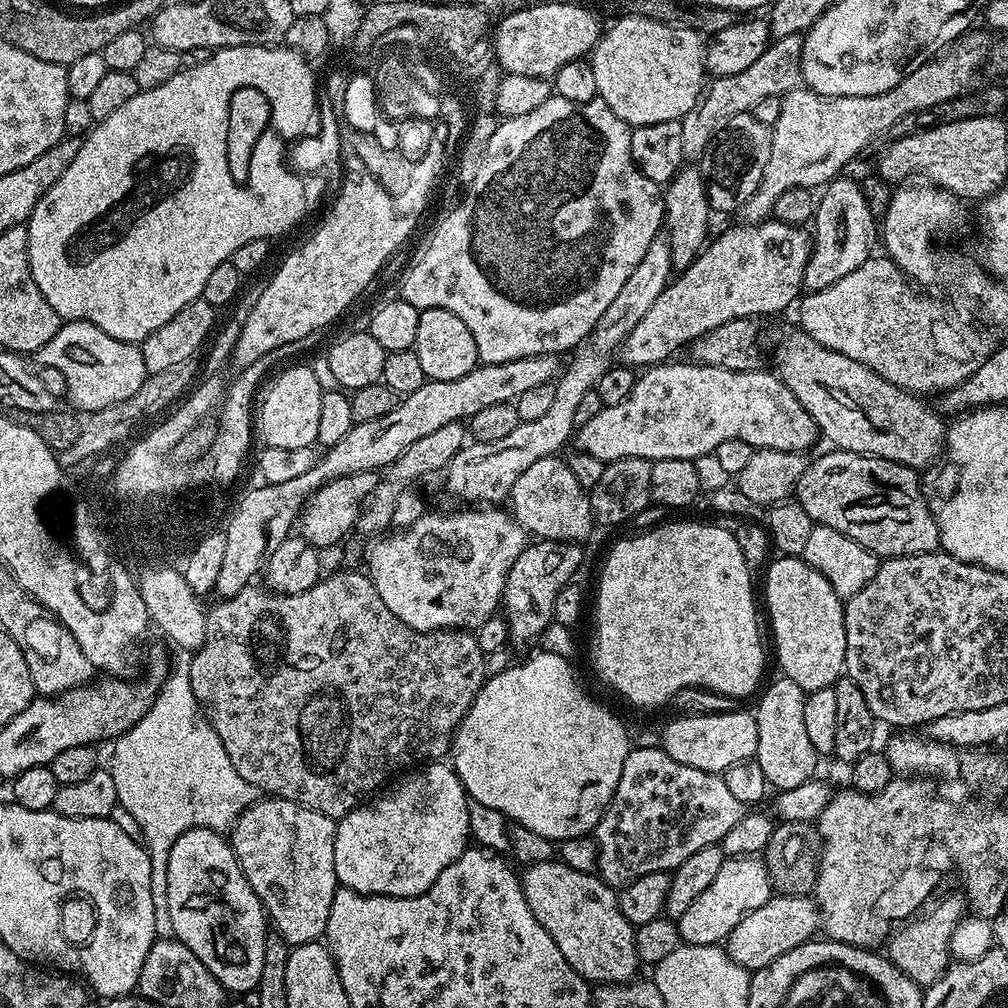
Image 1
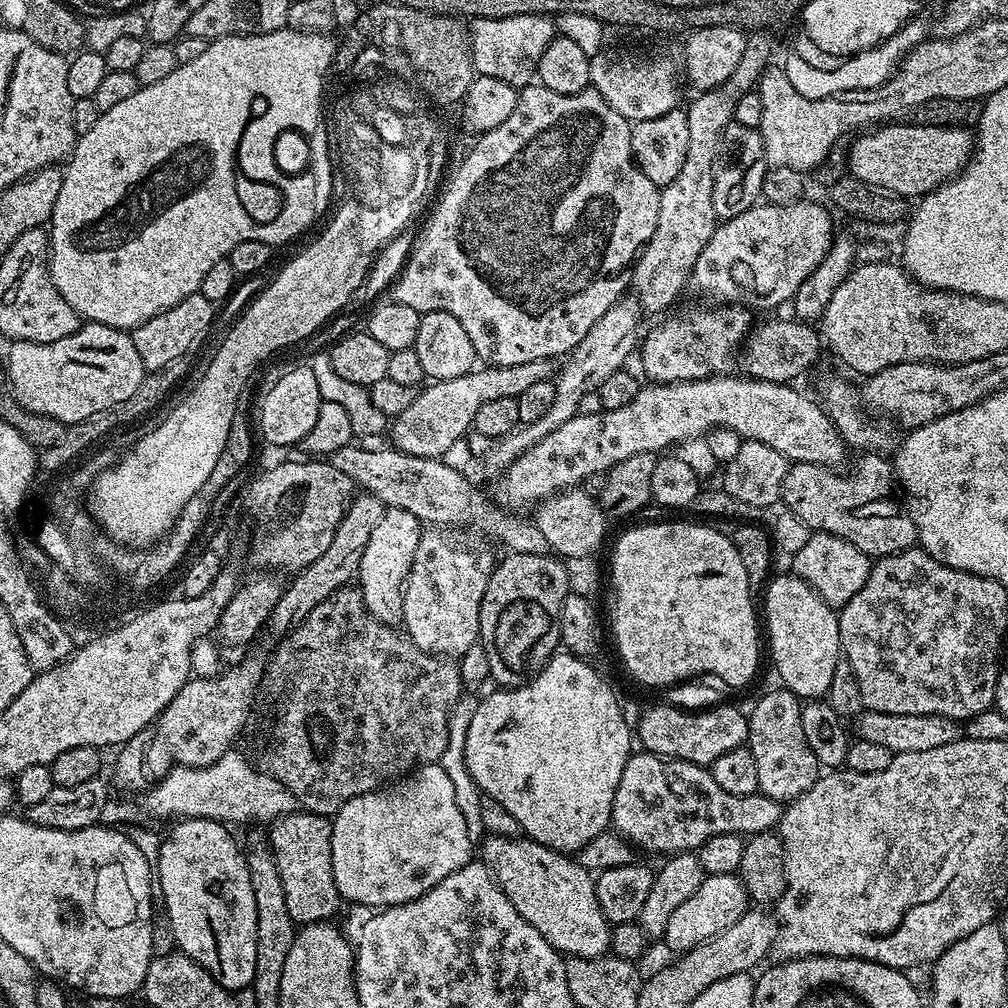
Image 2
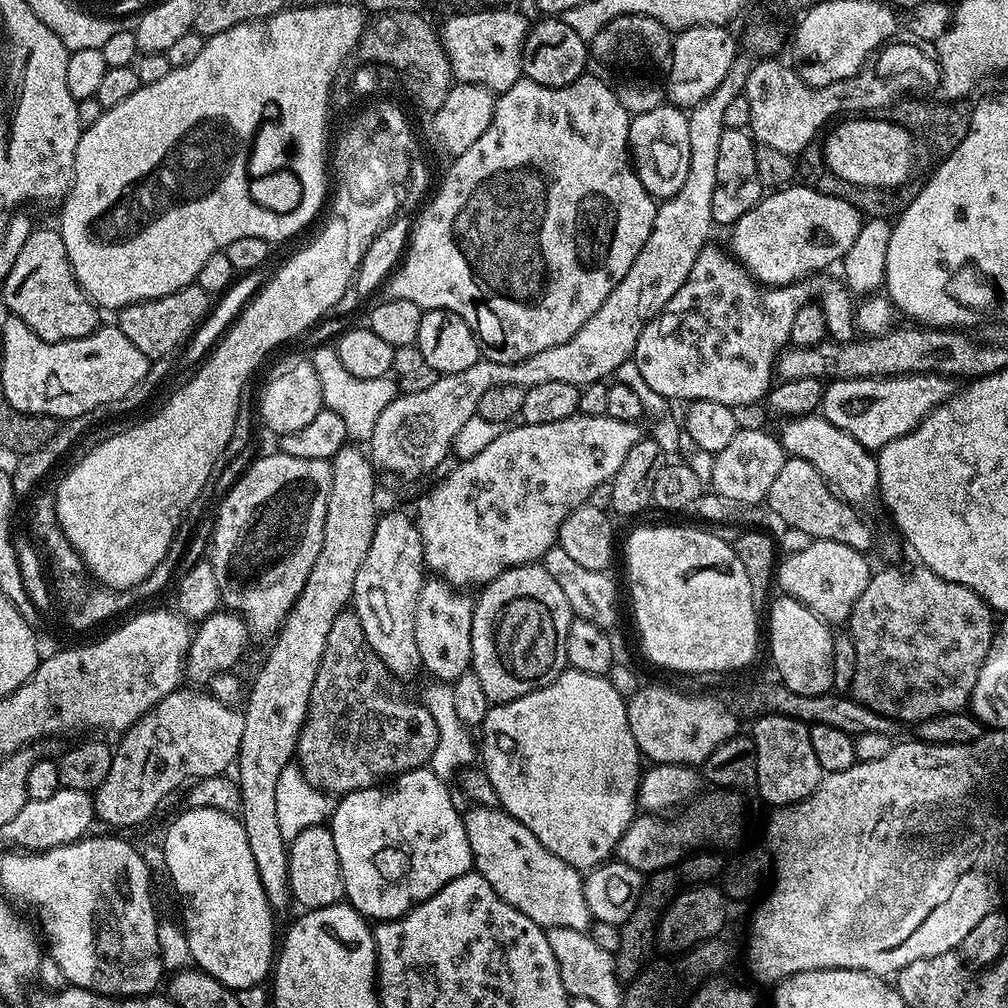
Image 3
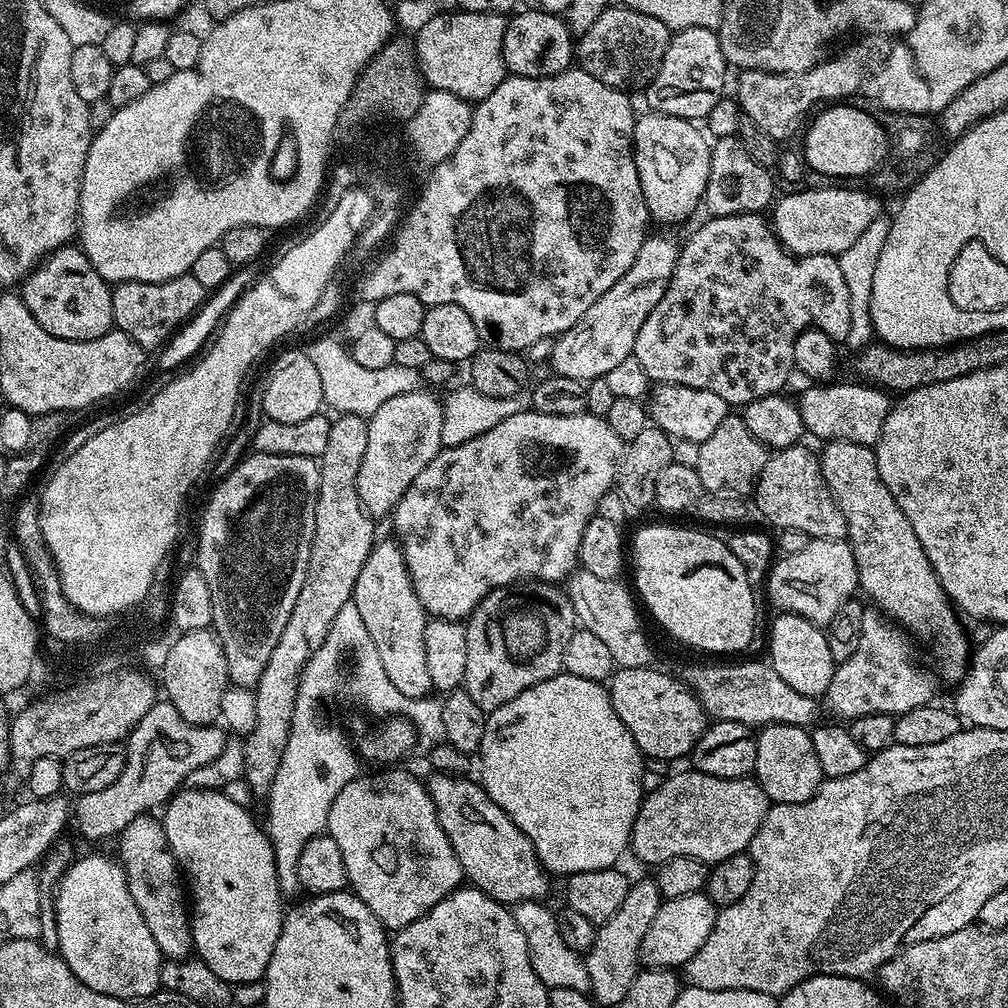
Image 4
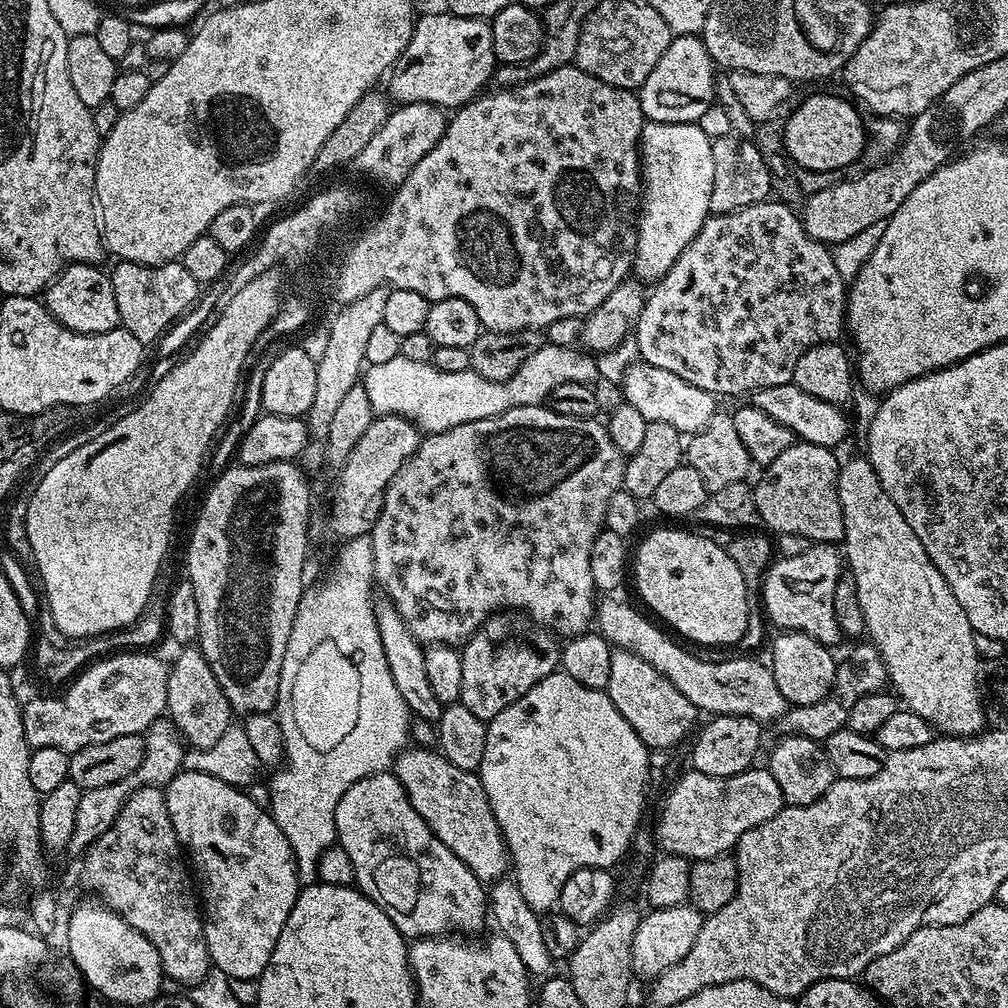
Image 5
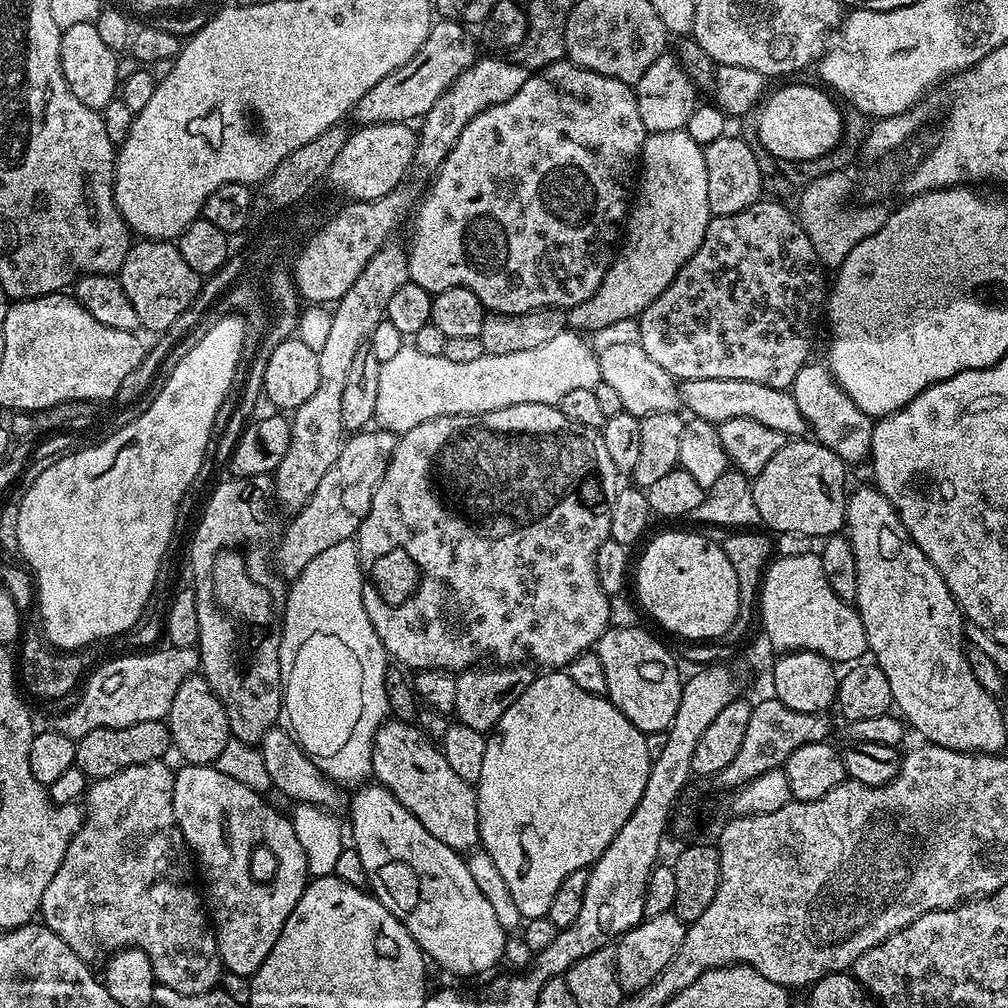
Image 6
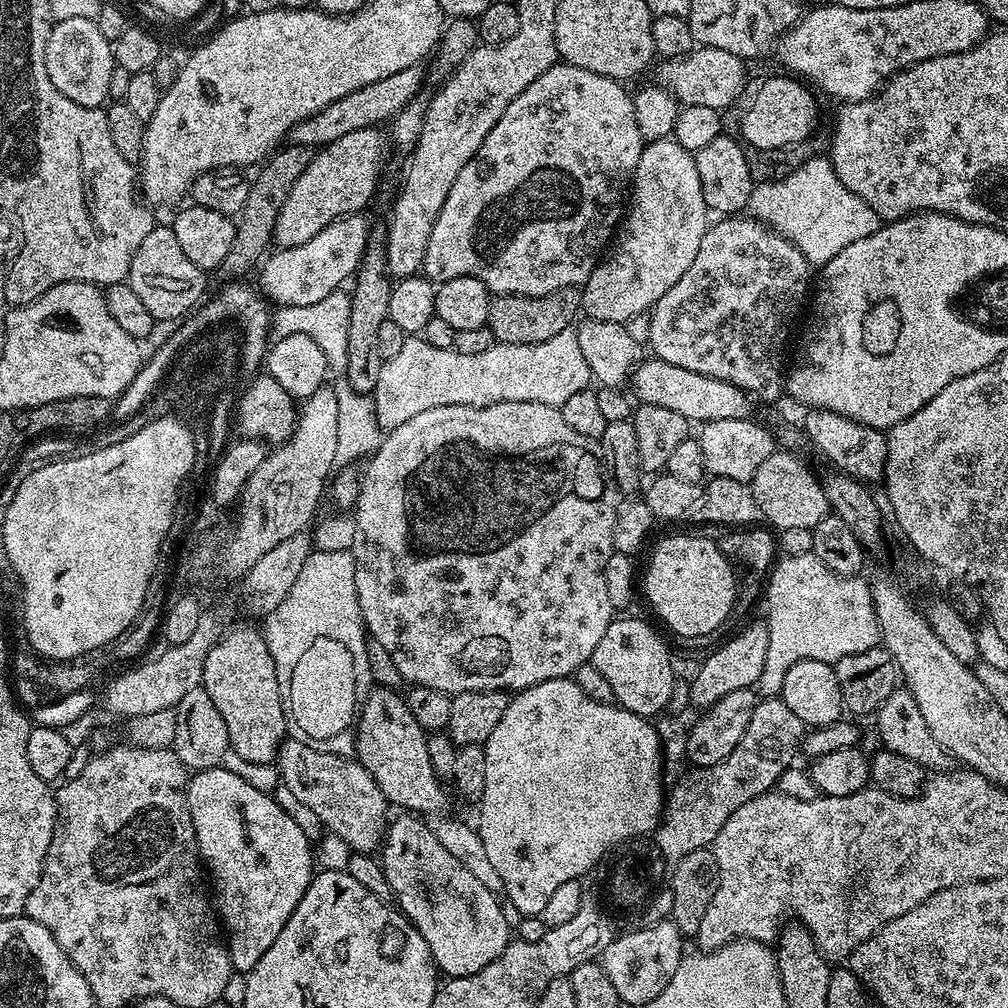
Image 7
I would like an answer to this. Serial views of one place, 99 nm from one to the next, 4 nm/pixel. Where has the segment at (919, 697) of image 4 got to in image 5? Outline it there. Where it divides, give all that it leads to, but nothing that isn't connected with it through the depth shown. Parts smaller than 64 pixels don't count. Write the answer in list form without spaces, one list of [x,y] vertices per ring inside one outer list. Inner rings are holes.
[[[860,642],[856,649],[845,660],[836,665],[836,680],[832,688],[817,704],[810,706],[792,706],[780,715],[778,727],[781,733],[794,736],[805,736],[811,740],[822,742],[830,738],[830,734],[841,731],[848,723],[850,710],[854,710],[854,702],[858,698],[866,698],[866,694],[885,691],[888,684],[888,671],[878,654],[878,650],[870,642]]]

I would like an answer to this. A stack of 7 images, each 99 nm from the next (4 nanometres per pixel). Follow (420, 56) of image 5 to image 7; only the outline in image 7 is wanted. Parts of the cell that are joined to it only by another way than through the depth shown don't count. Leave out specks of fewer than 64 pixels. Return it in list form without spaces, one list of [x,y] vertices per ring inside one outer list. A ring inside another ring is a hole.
[[[420,64],[410,66],[406,70],[398,70],[398,74],[390,74],[390,78],[382,78],[378,82],[370,82],[370,86],[362,86],[346,98],[326,106],[318,114],[298,122],[290,133],[291,143],[323,146],[342,138],[342,134],[351,134],[353,130],[366,130],[390,122],[398,113],[421,95],[420,87],[424,84],[424,72]]]

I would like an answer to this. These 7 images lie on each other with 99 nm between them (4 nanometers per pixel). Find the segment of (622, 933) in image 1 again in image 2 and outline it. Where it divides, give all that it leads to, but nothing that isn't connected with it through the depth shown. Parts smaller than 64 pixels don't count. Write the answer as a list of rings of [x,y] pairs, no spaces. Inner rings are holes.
[[[488,834],[483,837],[483,844],[482,863],[492,871],[514,910],[518,910],[557,952],[594,960],[609,951],[612,929],[602,914],[602,906],[598,906],[593,873],[587,872],[579,859],[547,848],[531,838]]]

